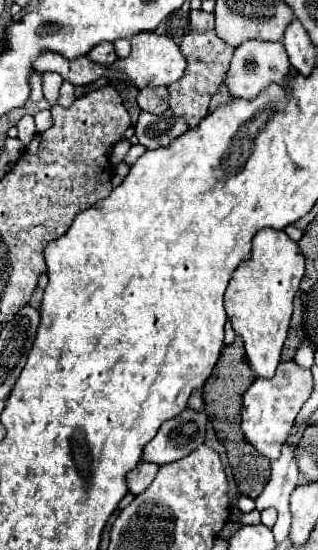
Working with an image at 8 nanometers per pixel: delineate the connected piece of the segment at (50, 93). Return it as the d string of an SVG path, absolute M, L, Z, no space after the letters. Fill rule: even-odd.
M44 73L42 77L42 87L44 87L44 97L48 101L48 105L56 105L58 99L58 91L62 87L62 75L58 73Z

